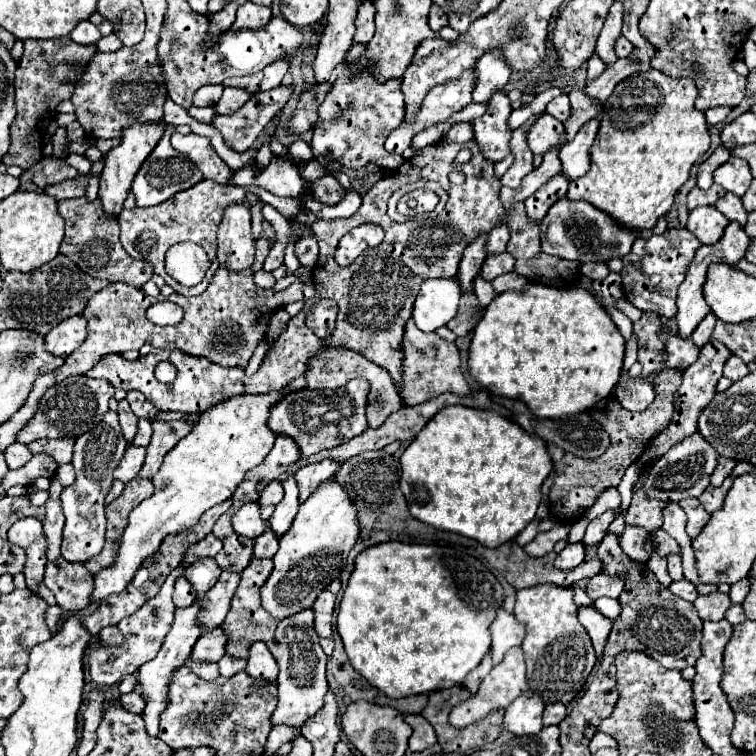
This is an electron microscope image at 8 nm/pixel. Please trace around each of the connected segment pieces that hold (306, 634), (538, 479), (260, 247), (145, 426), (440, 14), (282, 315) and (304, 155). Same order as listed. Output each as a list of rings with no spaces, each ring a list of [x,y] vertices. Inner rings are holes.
[[[312,609],[300,611],[300,615],[292,615],[288,619],[278,621],[276,635],[266,643],[270,653],[274,655],[280,675],[278,675],[278,705],[270,717],[272,725],[288,725],[300,735],[302,725],[324,707],[324,695],[328,691],[326,683],[326,655],[318,643],[318,635],[312,627]]]
[[[448,407],[444,411],[438,411],[434,415],[434,419],[428,421],[426,427],[406,447],[406,451],[400,457],[400,465],[402,465],[400,489],[402,489],[402,493],[404,493],[406,501],[408,501],[408,507],[410,507],[412,517],[416,517],[418,521],[422,521],[426,525],[432,525],[432,527],[436,527],[440,531],[452,531],[452,533],[460,533],[464,537],[476,539],[478,543],[482,543],[486,547],[500,547],[502,543],[512,541],[536,517],[536,509],[540,505],[540,485],[548,477],[548,473],[552,471],[552,459],[546,453],[544,441],[540,441],[538,437],[526,433],[518,423],[512,423],[512,421],[504,419],[496,411],[480,411],[480,409],[468,409],[468,407]]]
[[[258,239],[258,241],[256,241],[256,261],[254,261],[254,265],[252,265],[252,271],[260,271],[260,269],[262,269],[268,251],[270,251],[268,239]]]
[[[138,419],[138,433],[132,439],[132,443],[146,447],[150,443],[150,437],[152,437],[152,425],[150,425],[150,421],[148,419]]]
[[[432,5],[432,9],[430,9],[430,27],[432,27],[434,31],[438,31],[438,29],[444,27],[446,23],[448,23],[448,19],[446,19],[444,11],[442,11],[438,5]]]
[[[278,309],[278,311],[272,315],[272,319],[270,319],[270,323],[268,323],[268,333],[266,333],[268,343],[272,343],[272,341],[284,331],[284,327],[288,325],[288,319],[290,319],[290,315],[288,315],[284,309]]]
[[[296,137],[296,139],[290,143],[288,151],[290,151],[290,155],[292,155],[296,161],[300,161],[300,163],[306,163],[306,161],[312,157],[310,145],[304,141],[304,137]]]

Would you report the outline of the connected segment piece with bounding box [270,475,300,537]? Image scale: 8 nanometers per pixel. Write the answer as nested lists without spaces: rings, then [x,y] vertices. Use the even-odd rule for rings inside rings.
[[[294,475],[286,477],[282,481],[282,487],[284,487],[284,499],[276,505],[276,509],[274,509],[272,517],[270,517],[270,525],[272,525],[272,529],[276,531],[278,537],[282,537],[288,531],[288,527],[294,521],[294,517],[298,513],[298,507],[300,507],[298,485],[296,485]]]

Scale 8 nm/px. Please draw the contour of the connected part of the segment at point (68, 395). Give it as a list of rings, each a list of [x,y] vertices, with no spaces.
[[[86,375],[68,377],[46,389],[46,393],[42,395],[38,403],[36,415],[18,431],[16,441],[28,445],[44,437],[52,437],[52,439],[74,437],[76,439],[78,435],[90,431],[94,423],[100,423],[102,415],[108,411],[108,401],[112,395],[114,395],[114,387],[106,379],[90,379]]]

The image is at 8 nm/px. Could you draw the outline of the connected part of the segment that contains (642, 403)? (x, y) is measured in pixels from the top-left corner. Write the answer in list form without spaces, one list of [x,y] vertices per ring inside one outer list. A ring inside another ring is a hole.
[[[620,379],[614,389],[616,399],[628,411],[646,411],[654,401],[654,387],[646,379]]]

